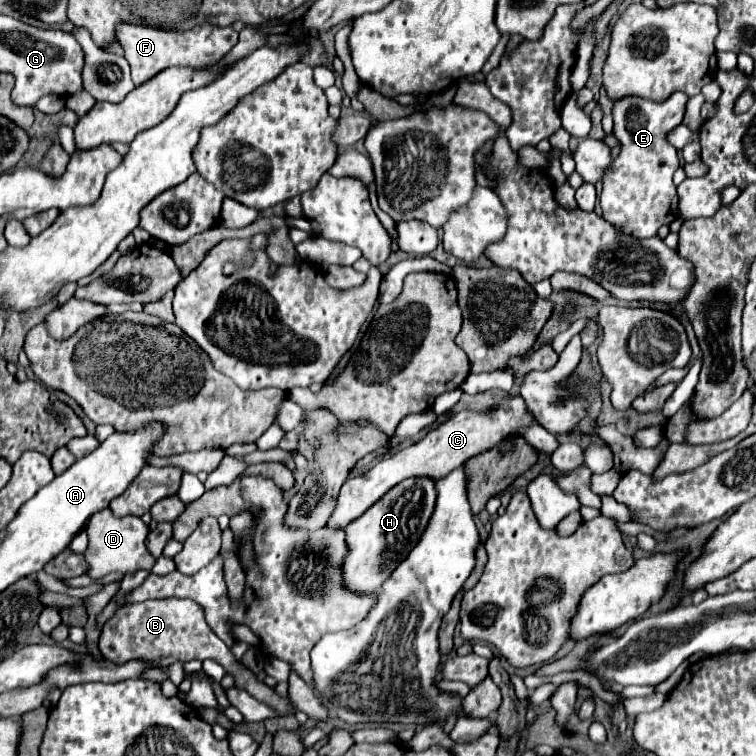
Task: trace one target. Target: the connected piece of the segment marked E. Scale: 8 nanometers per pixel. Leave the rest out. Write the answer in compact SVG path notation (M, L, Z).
M673 93L665 103L655 105L653 101L641 101L639 97L629 97L627 101L619 101L619 105L613 107L613 135L619 141L619 155L613 159L611 169L603 175L603 191L599 197L599 203L603 207L603 219L611 221L613 225L619 225L627 229L633 237L653 237L657 235L661 225L669 225L677 219L677 189L673 185L673 173L679 169L677 149L667 141L667 135L671 129L681 125L685 115L685 103L689 97L685 93Z

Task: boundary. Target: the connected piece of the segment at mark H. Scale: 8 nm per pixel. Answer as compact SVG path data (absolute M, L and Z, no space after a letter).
M409 477L385 493L359 519L345 527L349 555L343 563L345 585L359 593L375 593L393 569L417 545L435 507L435 481L431 477Z

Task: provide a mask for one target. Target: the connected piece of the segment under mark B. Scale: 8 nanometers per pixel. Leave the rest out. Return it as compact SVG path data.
M169 597L169 599L149 599L143 603L121 605L115 611L115 615L105 621L101 629L99 651L107 661L117 665L127 663L131 659L139 659L147 665L169 667L175 661L187 663L191 659L199 659L199 661L213 659L213 661L219 661L223 667L227 667L229 673L235 677L235 685L241 689L245 687L255 699L267 701L277 713L283 713L283 715L295 713L295 707L291 705L291 701L279 697L275 689L267 687L265 683L255 681L255 673L247 671L243 665L235 661L233 653L223 645L223 641L219 641L219 637L211 633L211 627L205 621L203 609L191 599Z

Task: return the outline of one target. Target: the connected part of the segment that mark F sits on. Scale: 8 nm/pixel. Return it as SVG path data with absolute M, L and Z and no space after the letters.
M199 23L191 31L173 31L157 29L147 25L117 25L115 41L123 49L123 57L131 65L131 77L135 85L149 81L153 75L167 67L195 67L203 69L223 59L227 51L237 45L237 33L233 29L223 29L211 23Z

